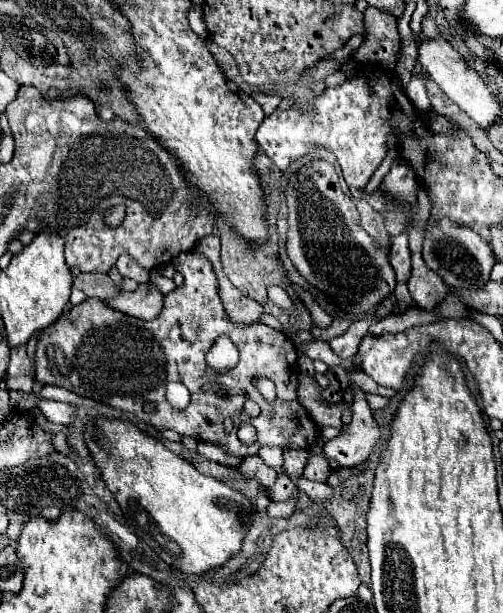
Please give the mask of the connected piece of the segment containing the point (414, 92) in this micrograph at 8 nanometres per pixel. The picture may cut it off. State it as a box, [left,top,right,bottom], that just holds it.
[406,64,432,112]

